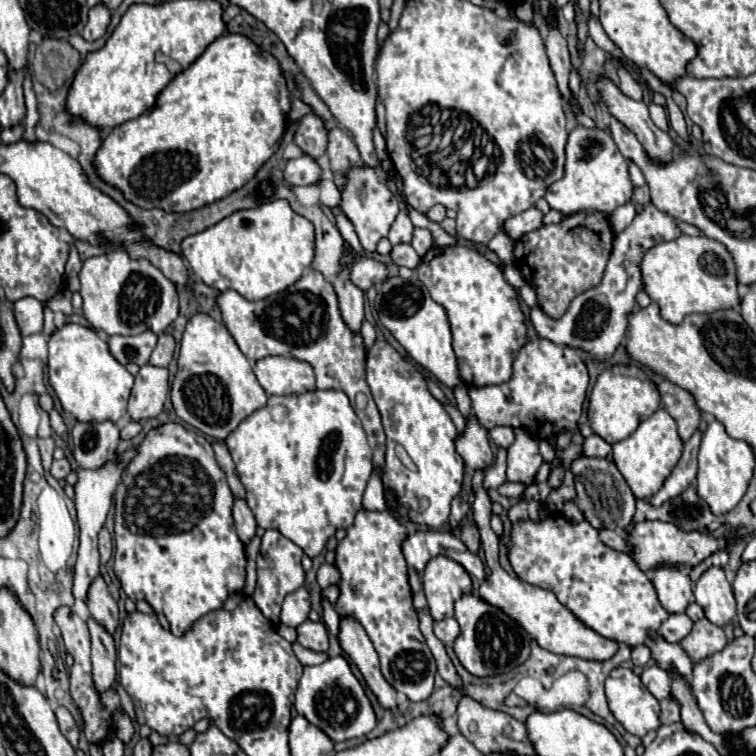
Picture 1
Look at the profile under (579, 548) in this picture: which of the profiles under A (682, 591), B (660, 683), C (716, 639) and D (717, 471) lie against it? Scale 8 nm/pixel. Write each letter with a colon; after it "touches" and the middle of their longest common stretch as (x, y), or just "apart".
A: touches (659, 599)
B: touches (663, 669)
C: touches (686, 652)
D: apart

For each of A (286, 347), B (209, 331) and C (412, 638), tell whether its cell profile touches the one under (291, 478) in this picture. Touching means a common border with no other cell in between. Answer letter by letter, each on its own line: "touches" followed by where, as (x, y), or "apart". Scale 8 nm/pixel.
A: touches (355, 415)
B: touches (246, 417)
C: touches (353, 518)

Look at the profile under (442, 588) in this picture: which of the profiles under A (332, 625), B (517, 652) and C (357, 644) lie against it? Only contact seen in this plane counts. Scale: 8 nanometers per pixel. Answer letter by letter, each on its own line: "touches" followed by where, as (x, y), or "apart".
A: apart
B: touches (457, 600)
C: apart

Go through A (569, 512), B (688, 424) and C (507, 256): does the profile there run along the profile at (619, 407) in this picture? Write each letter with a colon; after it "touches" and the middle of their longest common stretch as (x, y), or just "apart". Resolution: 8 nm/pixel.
A: apart
B: touches (658, 394)
C: apart

